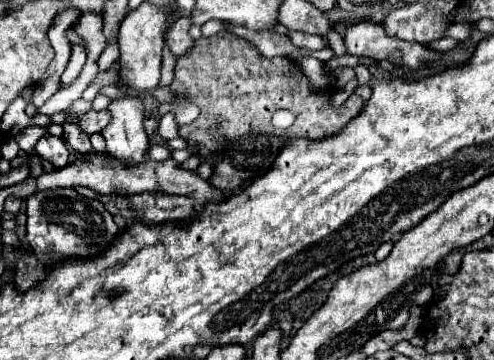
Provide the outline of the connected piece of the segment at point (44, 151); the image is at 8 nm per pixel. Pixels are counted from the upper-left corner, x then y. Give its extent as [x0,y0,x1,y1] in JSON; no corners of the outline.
[36,135,70,169]

